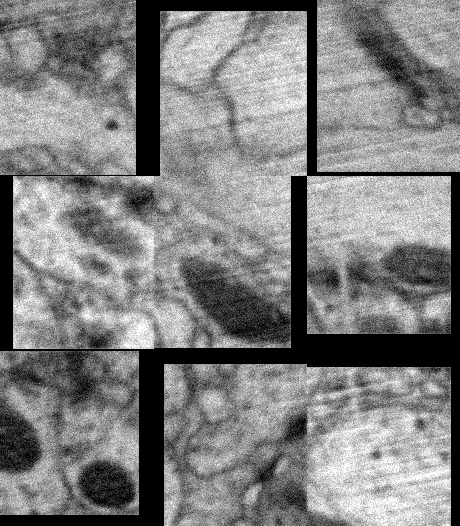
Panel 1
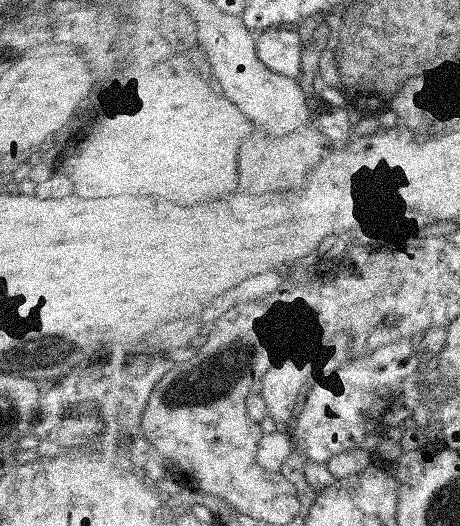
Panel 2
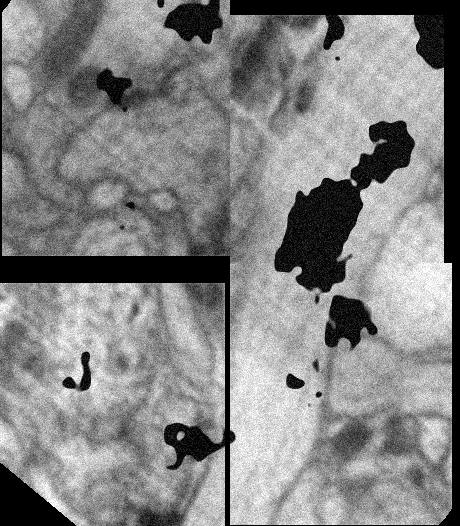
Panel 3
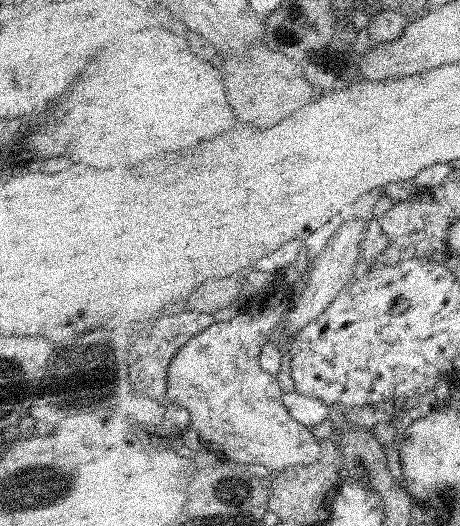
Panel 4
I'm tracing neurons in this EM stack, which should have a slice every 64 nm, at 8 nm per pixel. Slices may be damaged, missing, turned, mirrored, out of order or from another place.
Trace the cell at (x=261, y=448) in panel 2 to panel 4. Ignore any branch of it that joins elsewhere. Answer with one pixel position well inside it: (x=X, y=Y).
(x=305, y=411)

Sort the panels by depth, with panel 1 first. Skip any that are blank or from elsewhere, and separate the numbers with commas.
1, 2, 3, 4

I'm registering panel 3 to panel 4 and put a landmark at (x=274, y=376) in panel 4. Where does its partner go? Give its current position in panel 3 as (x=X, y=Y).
(x=148, y=194)

